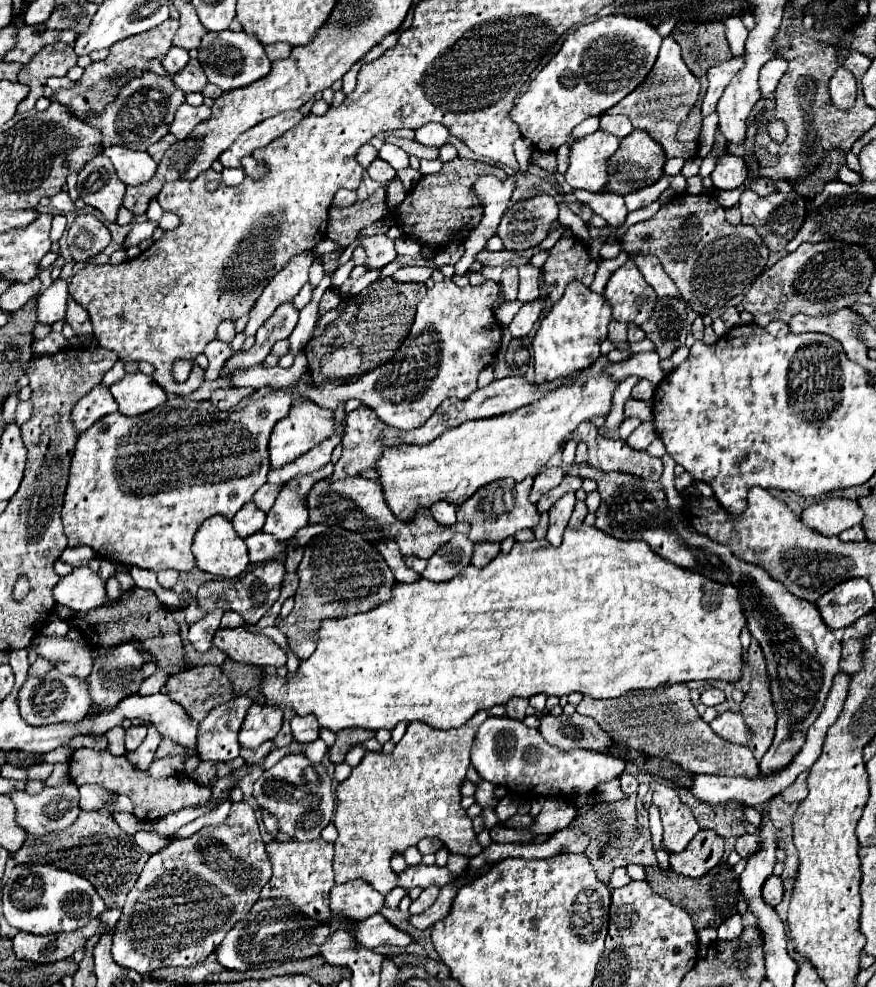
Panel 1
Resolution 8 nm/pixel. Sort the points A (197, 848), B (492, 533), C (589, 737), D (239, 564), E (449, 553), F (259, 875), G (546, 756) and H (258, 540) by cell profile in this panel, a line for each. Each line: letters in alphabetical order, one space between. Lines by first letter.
A F
B
C
D
E
G
H

